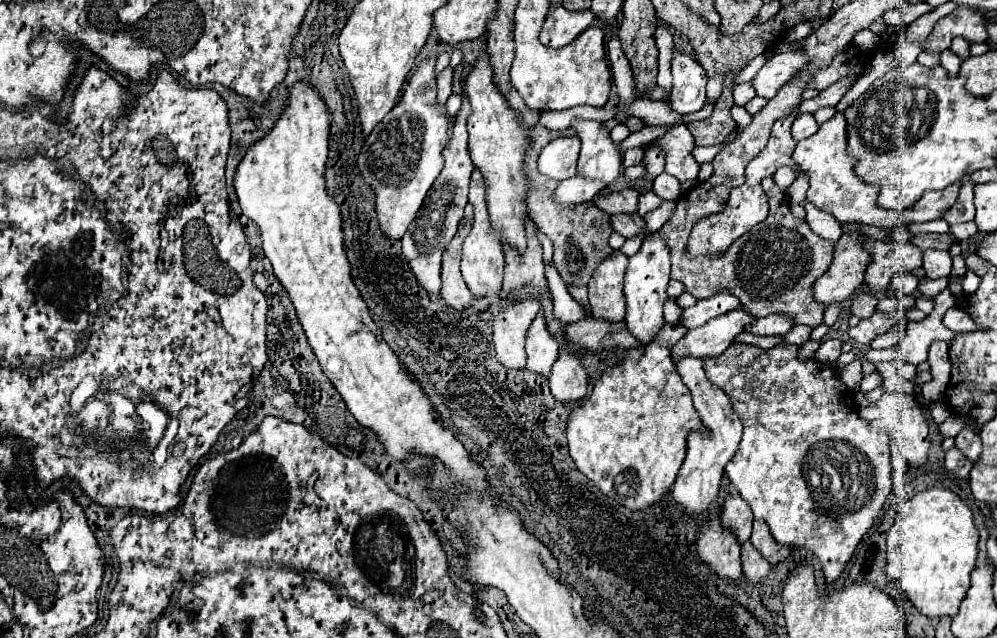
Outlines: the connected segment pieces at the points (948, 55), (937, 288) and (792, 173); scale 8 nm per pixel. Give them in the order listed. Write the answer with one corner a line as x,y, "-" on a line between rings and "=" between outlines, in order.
945,49
945,51
941,53
941,65
949,71
949,75
951,75
951,77
957,77
957,75
959,75
959,65
961,65
961,59
959,59
953,51
=
921,279
919,281
919,293
923,295
923,297
929,297
929,299
933,299
935,295
939,295
945,287
949,285
949,279
=
783,165
783,167
779,167
779,169
775,171
773,179
779,183
779,187
781,187
783,191
787,191
787,189
789,189
789,185
791,185
791,183
797,179
797,171
795,171
793,167

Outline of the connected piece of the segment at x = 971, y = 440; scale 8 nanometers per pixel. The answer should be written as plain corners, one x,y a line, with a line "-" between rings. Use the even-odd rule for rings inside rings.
967,427
963,429
957,437
955,437
955,445
959,451
963,451
971,461
977,461
979,455
981,455
981,441
979,441
979,435
975,429

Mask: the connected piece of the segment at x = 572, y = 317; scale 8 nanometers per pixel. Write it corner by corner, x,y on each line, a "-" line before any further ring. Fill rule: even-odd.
553,265
545,267
545,277
547,277
549,289
551,289
551,295
553,295
555,317
557,317
559,321
563,321
565,325
585,319
585,315
587,315
587,307
581,305
579,301
575,301
575,299
569,295
567,287
563,285
563,281
561,281
561,277
559,277
559,273
555,271

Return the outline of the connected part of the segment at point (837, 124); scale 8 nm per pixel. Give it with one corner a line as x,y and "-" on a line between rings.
837,113
831,121
823,123
819,131
797,143
793,161
797,167
809,177
809,191
807,199
817,205
821,211
831,213
841,225
843,223
867,223
875,227
909,227
911,223
923,223
931,221
935,217
943,217
943,213
955,203
959,195
959,185
949,185
943,191
927,191
921,199
912,207
905,209
902,213
893,213
889,209
881,209
877,205
879,185
869,185
861,181
855,175
857,159
853,159
847,153
847,137
845,137
845,117
843,113

